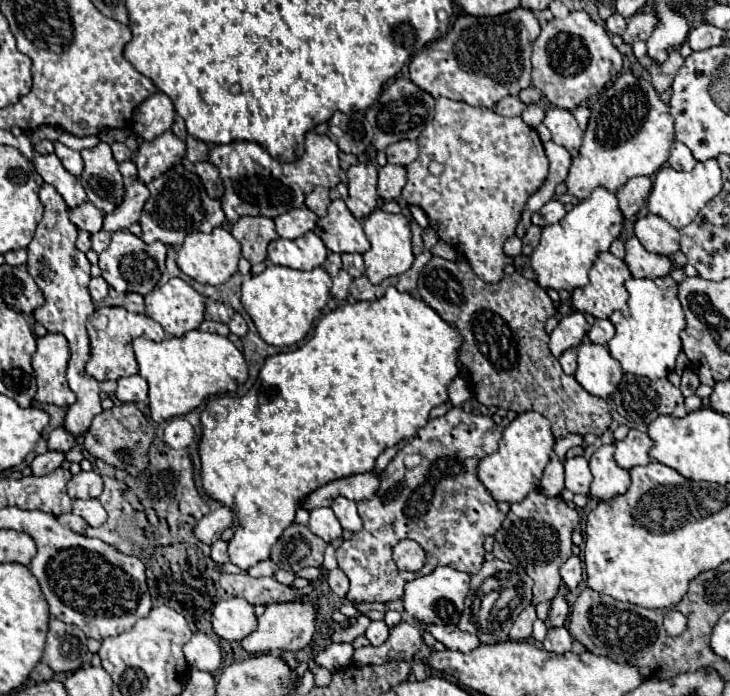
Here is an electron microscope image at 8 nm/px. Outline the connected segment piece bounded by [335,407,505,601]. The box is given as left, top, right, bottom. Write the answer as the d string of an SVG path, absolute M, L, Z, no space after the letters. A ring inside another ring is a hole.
M453 407L447 411L443 417L429 419L429 423L419 429L419 433L407 441L407 445L395 455L395 459L387 465L383 471L383 479L377 491L377 497L369 501L359 501L359 515L363 519L363 529L359 533L353 533L349 541L343 541L343 545L337 547L335 557L339 567L345 571L345 575L351 581L347 599L349 601L393 601L401 599L403 595L403 585L407 581L413 581L421 575L427 575L429 569L439 567L439 565L449 565L457 571L475 575L481 565L483 565L483 539L487 535L493 535L499 527L505 515L497 509L495 499L491 493L483 487L483 483L477 479L477 465L479 461L497 451L497 443L501 439L503 429L493 423L491 417L487 415L473 415L465 413L461 407ZM409 453L421 453L423 459L417 467L405 467L405 457ZM401 539L415 539L427 555L427 563L421 571L409 573L409 571L399 571L391 559L391 549L397 545Z

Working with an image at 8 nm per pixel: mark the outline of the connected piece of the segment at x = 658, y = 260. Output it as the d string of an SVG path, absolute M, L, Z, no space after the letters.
M637 237L627 239L625 249L627 249L625 263L629 265L633 277L663 277L673 269L669 257L645 251L643 245L637 241Z

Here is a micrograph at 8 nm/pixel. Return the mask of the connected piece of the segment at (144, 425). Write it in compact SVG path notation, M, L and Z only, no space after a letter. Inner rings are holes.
M123 403L109 411L99 413L93 419L89 431L85 433L85 449L93 457L107 461L113 467L121 467L131 477L137 477L147 469L149 463L147 451L153 441L153 435L155 435L155 427L143 417L143 413L139 413L139 427L135 427L135 403ZM135 469L139 469L139 473L135 473Z

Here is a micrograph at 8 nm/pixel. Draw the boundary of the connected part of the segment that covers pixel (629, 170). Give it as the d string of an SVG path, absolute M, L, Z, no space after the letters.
M623 73L591 103L591 119L583 145L565 179L567 193L583 201L599 185L615 193L633 177L651 177L667 161L673 141L673 117L669 115L669 107L661 101L659 93L647 79L639 79L633 73Z

